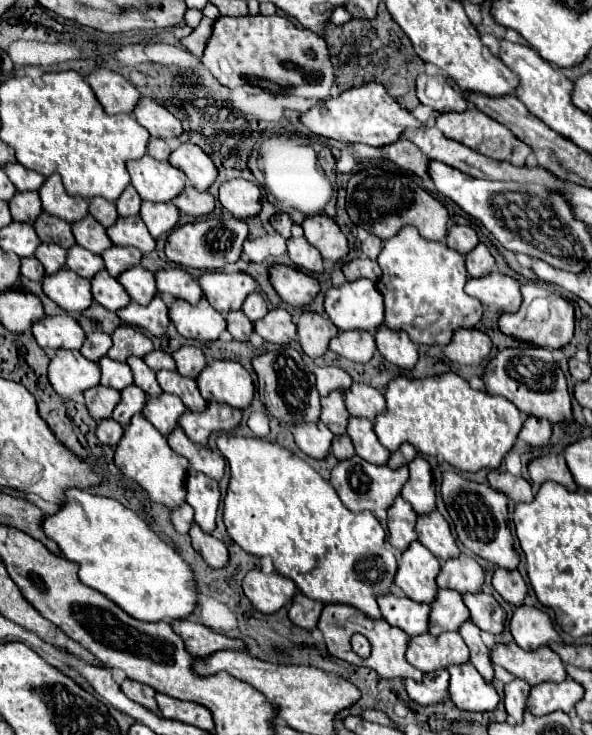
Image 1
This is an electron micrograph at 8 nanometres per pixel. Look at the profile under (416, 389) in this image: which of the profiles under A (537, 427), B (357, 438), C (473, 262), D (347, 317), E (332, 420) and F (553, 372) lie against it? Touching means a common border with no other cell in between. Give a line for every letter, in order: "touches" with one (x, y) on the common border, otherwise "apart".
A: touches (520, 428)
B: touches (379, 439)
C: apart
D: apart
E: apart
F: touches (507, 400)

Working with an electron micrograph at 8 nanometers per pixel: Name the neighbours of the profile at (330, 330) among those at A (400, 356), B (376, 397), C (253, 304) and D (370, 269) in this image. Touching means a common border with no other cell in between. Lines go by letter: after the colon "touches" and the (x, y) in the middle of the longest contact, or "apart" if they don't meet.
A: apart
B: apart
C: apart
D: apart

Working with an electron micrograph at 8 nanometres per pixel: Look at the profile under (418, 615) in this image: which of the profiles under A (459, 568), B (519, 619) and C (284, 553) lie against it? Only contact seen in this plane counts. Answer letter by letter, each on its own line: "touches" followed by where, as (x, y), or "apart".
A: apart
B: apart
C: touches (377, 603)

